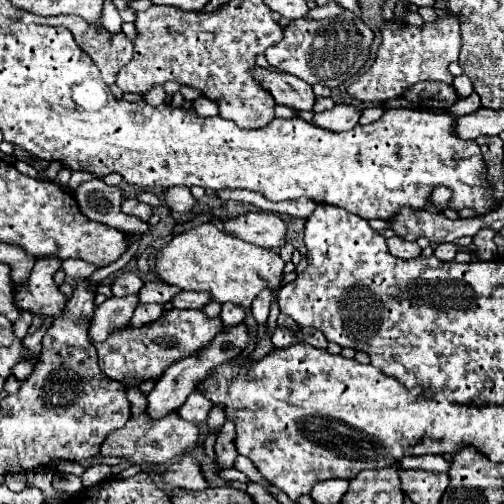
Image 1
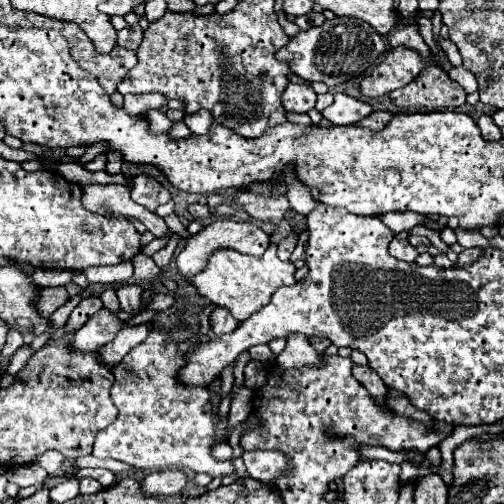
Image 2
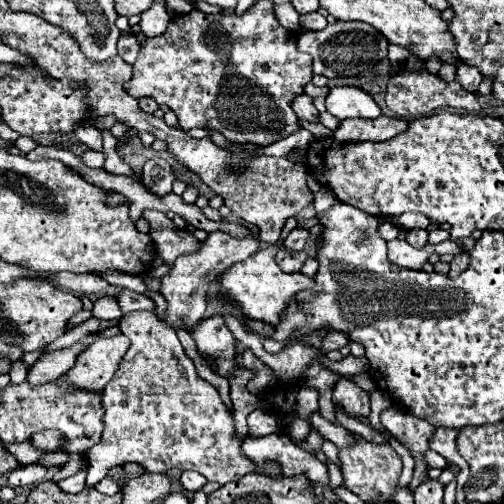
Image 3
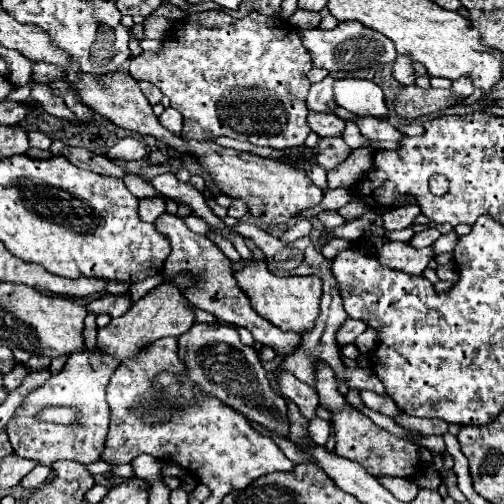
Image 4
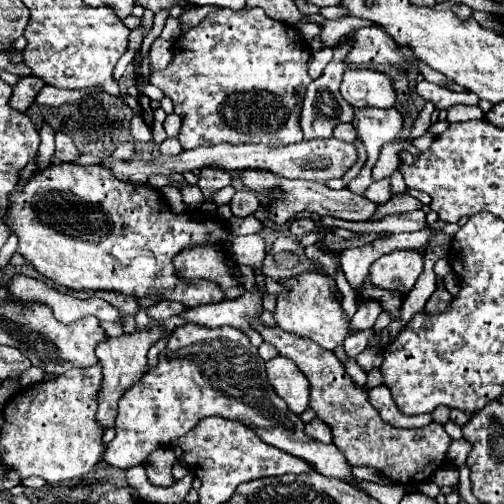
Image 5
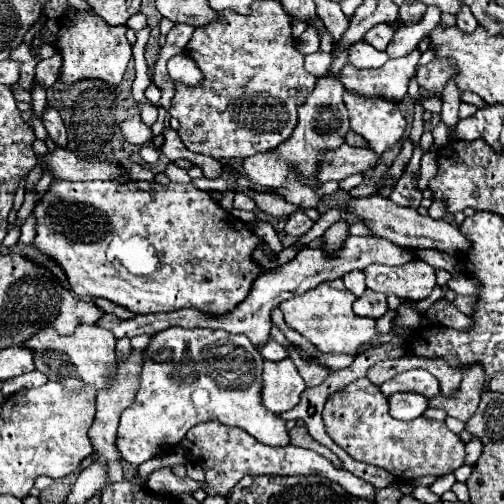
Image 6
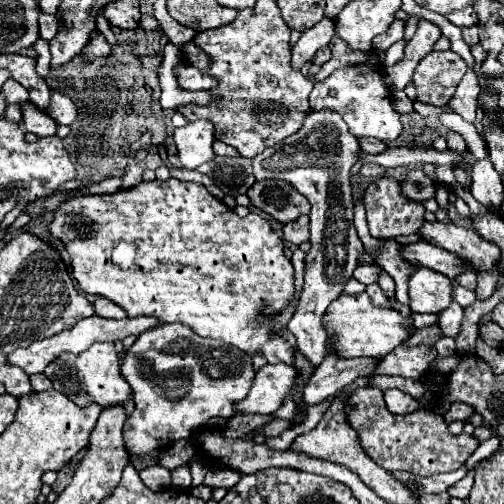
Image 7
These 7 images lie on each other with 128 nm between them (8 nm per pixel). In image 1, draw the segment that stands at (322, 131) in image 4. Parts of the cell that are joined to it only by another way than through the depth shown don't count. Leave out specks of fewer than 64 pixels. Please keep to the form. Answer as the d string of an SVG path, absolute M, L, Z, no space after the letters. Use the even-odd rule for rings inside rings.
M256 66L252 74L280 106L288 106L294 110L312 110L316 96L308 82L292 74L274 74L260 66Z

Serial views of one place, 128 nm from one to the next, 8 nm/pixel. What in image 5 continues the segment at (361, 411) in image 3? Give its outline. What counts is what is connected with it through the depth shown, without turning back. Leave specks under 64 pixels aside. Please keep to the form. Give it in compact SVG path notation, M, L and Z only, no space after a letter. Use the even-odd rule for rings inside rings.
M384 384L370 388L370 402L380 412L381 418L399 428L421 428L433 421L432 413L416 416L402 414L392 398L392 392Z

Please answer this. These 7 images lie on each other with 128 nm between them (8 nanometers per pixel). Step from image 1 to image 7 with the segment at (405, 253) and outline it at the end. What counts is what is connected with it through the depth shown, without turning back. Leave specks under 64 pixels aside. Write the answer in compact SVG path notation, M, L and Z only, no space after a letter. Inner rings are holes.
M358 266L352 276L356 280L360 280L362 284L372 284L372 282L376 282L376 274L378 274L376 266ZM418 268L408 282L410 310L420 314L440 314L454 302L452 280L430 268Z

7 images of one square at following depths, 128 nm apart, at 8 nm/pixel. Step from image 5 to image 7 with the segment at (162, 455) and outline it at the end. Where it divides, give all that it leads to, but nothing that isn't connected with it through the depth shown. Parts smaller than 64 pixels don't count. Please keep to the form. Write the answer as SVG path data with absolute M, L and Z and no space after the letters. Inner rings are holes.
M148 466L148 468L144 468L140 472L140 478L154 492L170 486L170 470L166 470L162 466ZM212 468L204 476L204 484L210 488L232 488L242 476L238 472L232 472L230 468Z

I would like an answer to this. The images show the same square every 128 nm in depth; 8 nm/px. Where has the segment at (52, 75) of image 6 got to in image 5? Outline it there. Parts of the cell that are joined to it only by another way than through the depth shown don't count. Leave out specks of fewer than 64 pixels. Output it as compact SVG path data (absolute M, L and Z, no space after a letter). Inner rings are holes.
M40 76L20 78L18 86L14 88L10 106L16 108L16 110L20 110L20 112L26 112L26 108L32 104L32 100L36 98L36 94L38 94L42 88L44 88L44 82L40 80Z

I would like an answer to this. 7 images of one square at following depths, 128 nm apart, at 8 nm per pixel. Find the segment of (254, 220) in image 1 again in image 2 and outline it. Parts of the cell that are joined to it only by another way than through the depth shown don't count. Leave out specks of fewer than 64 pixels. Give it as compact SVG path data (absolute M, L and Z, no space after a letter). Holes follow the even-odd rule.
M216 220L208 226L202 228L202 232L198 232L196 236L188 238L188 244L184 246L184 250L178 254L176 258L176 264L178 264L178 274L184 278L184 280L190 280L192 276L196 276L196 272L204 270L204 266L208 264L208 258L218 252L220 248L232 248L236 252L242 252L242 254L250 254L250 256L262 256L262 252L268 248L268 242L270 242L270 236L266 232L262 232L260 226L252 224L252 222L232 222L232 220Z

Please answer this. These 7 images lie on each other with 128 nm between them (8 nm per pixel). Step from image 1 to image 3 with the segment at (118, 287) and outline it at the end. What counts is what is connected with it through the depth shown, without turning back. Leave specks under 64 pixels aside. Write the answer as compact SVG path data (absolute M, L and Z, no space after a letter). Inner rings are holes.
M134 311L124 315L120 322L120 330L124 336L130 338L130 348L126 356L120 362L120 368L116 370L114 378L106 384L102 392L102 406L104 406L104 432L96 446L92 446L86 452L88 460L88 486L94 486L104 476L108 476L108 470L116 464L126 462L138 462L148 472L166 472L170 468L180 470L196 470L200 472L208 482L218 482L224 486L226 482L238 480L248 472L260 472L266 476L280 476L282 466L276 460L266 460L262 464L250 460L242 452L242 442L234 428L234 418L230 410L222 404L218 390L202 380L194 368L194 362L186 356L176 332L158 319L154 312Z

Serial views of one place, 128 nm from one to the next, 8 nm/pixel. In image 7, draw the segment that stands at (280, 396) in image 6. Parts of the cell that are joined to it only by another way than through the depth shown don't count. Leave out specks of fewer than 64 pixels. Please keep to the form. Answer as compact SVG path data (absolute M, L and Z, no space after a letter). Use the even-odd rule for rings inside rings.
M266 364L256 372L254 384L244 400L236 404L238 414L272 414L294 384L296 370L288 364Z

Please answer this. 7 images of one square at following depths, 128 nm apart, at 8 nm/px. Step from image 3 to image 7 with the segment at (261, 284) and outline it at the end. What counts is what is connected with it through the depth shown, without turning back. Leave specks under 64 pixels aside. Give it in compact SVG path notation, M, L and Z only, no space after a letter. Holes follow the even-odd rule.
M356 294L356 296L338 296L326 310L324 316L324 328L328 332L328 340L334 344L336 352L344 358L358 358L358 356L374 356L384 358L398 346L402 346L412 334L410 328L414 328L412 314L402 316L398 310L388 306L376 306L372 300L368 300L368 294Z

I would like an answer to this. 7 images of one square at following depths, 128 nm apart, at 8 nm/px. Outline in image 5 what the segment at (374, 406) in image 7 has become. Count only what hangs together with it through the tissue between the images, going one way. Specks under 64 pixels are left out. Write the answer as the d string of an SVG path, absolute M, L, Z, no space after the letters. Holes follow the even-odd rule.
M256 324L256 328L260 328L262 338L270 342L280 356L290 358L304 372L310 382L310 408L316 412L318 420L330 426L336 448L344 452L352 466L376 468L396 484L418 484L428 480L436 468L450 462L448 448L452 438L446 434L444 424L430 422L422 428L396 428L384 422L376 408L372 408L368 390L354 384L334 352L312 344L312 340L288 336L288 332L280 332L280 328L268 328L262 324Z

